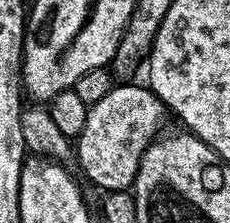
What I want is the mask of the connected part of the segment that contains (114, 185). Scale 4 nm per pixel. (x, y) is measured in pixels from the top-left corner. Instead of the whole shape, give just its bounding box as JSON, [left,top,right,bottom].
[75,85,165,192]

